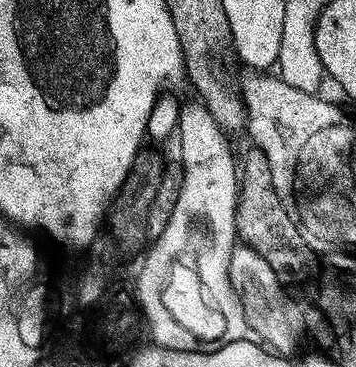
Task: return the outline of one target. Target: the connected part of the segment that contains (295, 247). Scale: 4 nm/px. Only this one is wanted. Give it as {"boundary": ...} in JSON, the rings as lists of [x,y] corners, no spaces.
{"boundary":[[[251,145],[243,155],[239,165],[239,184],[237,186],[237,210],[235,211],[235,227],[240,244],[251,247],[255,255],[261,256],[271,266],[286,286],[293,287],[296,281],[305,281],[309,269],[315,260],[312,249],[303,243],[303,235],[291,223],[291,215],[287,215],[287,207],[283,207],[283,199],[279,199],[279,191],[275,191],[272,183],[271,167],[267,155],[262,149]]]}

